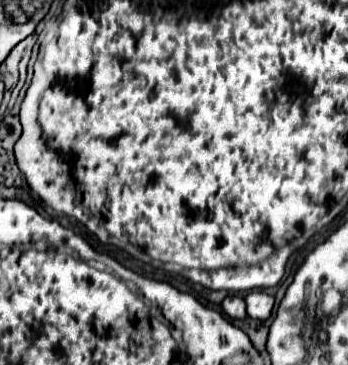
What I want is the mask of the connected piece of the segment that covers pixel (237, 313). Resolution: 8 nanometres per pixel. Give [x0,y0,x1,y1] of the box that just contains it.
[221,296,247,318]

